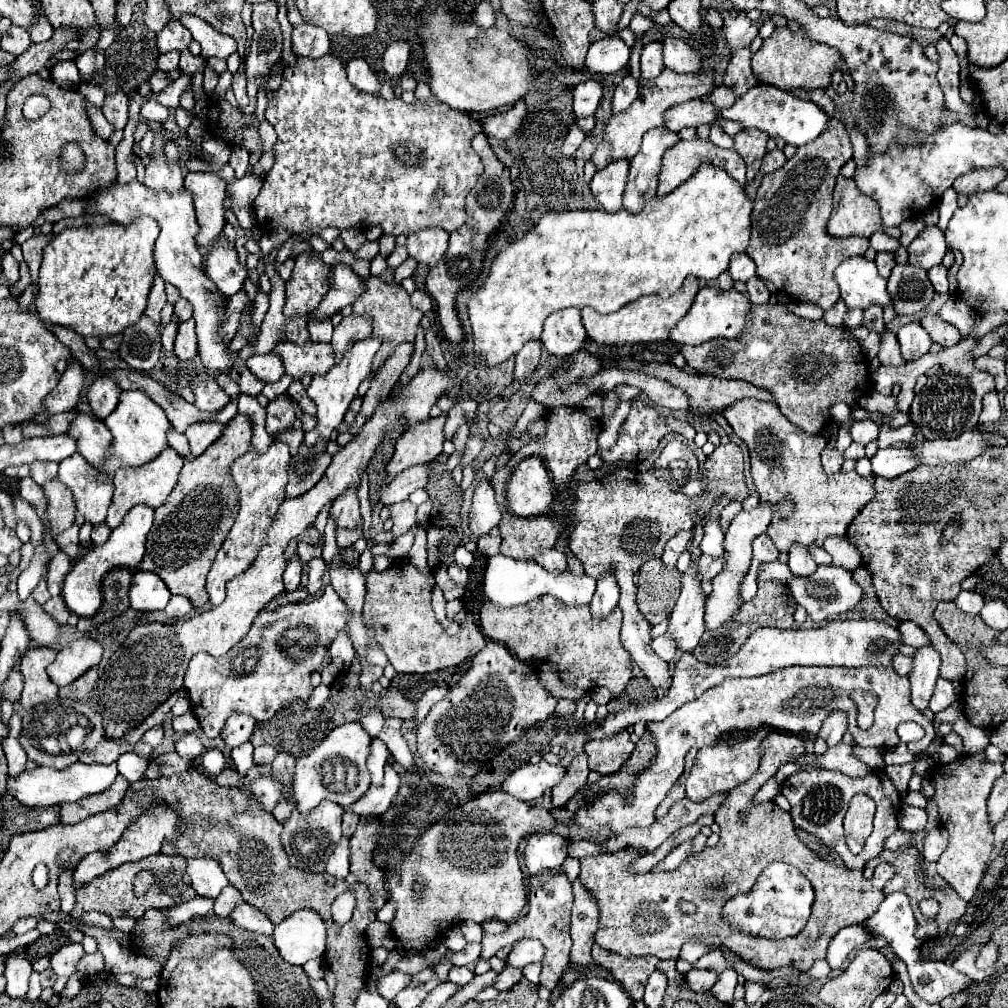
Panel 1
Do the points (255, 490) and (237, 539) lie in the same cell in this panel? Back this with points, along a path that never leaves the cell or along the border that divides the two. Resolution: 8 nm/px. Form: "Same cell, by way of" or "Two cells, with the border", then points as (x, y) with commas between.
Same cell, by way of (245, 514)

